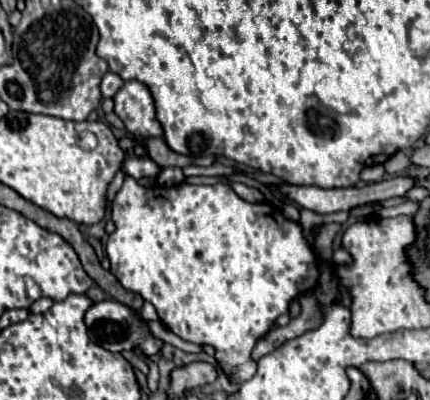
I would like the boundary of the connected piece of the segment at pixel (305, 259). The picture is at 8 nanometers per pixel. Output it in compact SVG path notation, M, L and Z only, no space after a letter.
M127 176L123 182L123 188L117 192L115 200L113 200L113 222L117 226L117 230L109 236L107 240L107 256L111 260L111 272L117 276L117 280L121 282L121 286L125 290L137 292L141 294L147 302L151 302L157 308L157 314L161 318L161 322L175 332L179 338L193 342L193 344L209 344L217 350L217 362L223 368L223 372L233 380L233 382L245 382L255 374L255 362L251 360L251 350L257 344L257 340L261 336L265 336L275 320L285 314L289 310L289 302L295 300L301 292L311 290L317 286L317 258L313 254L313 248L307 244L307 240L303 238L301 226L297 222L287 220L281 212L263 208L261 204L249 204L243 198L239 198L233 188L229 188L227 184L213 184L213 186L193 186L193 184L177 184L171 188L145 188L141 186L135 178Z

